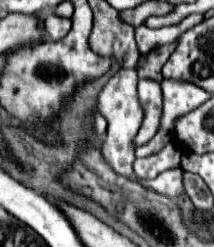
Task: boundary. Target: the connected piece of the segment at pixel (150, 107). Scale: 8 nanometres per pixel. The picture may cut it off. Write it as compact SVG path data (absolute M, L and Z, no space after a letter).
M151 78L139 80L139 100L145 108L145 120L133 140L135 146L147 144L161 126L161 112L163 112L163 96L161 96L161 84Z

